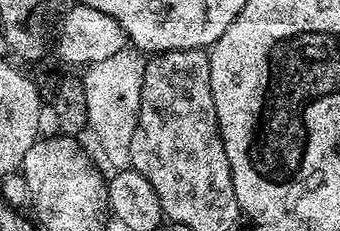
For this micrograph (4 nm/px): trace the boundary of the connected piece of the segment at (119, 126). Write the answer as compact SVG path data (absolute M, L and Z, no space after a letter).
M124 47L109 59L100 59L100 63L89 66L81 74L82 85L88 99L89 132L94 132L106 161L111 170L127 168L130 164L132 131L136 131L140 99L142 98L142 80L147 58L133 47Z

